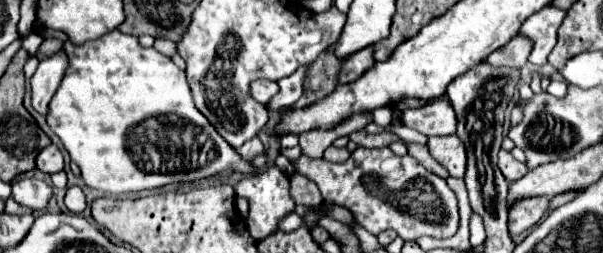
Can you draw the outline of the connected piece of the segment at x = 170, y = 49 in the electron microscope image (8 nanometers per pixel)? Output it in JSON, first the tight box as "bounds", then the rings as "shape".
{"bounds":[153,38,177,57],"shape":[[[157,38],[153,47],[160,53],[169,57],[177,53],[176,44],[166,38]]]}

